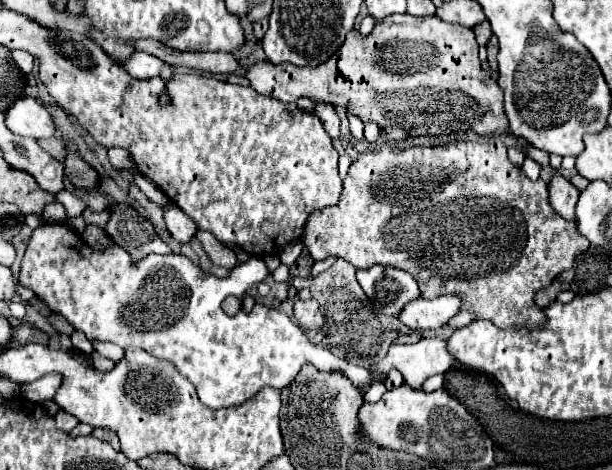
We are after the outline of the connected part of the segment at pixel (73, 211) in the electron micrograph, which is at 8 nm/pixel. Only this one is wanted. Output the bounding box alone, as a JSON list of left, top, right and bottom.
[57,191,85,219]

